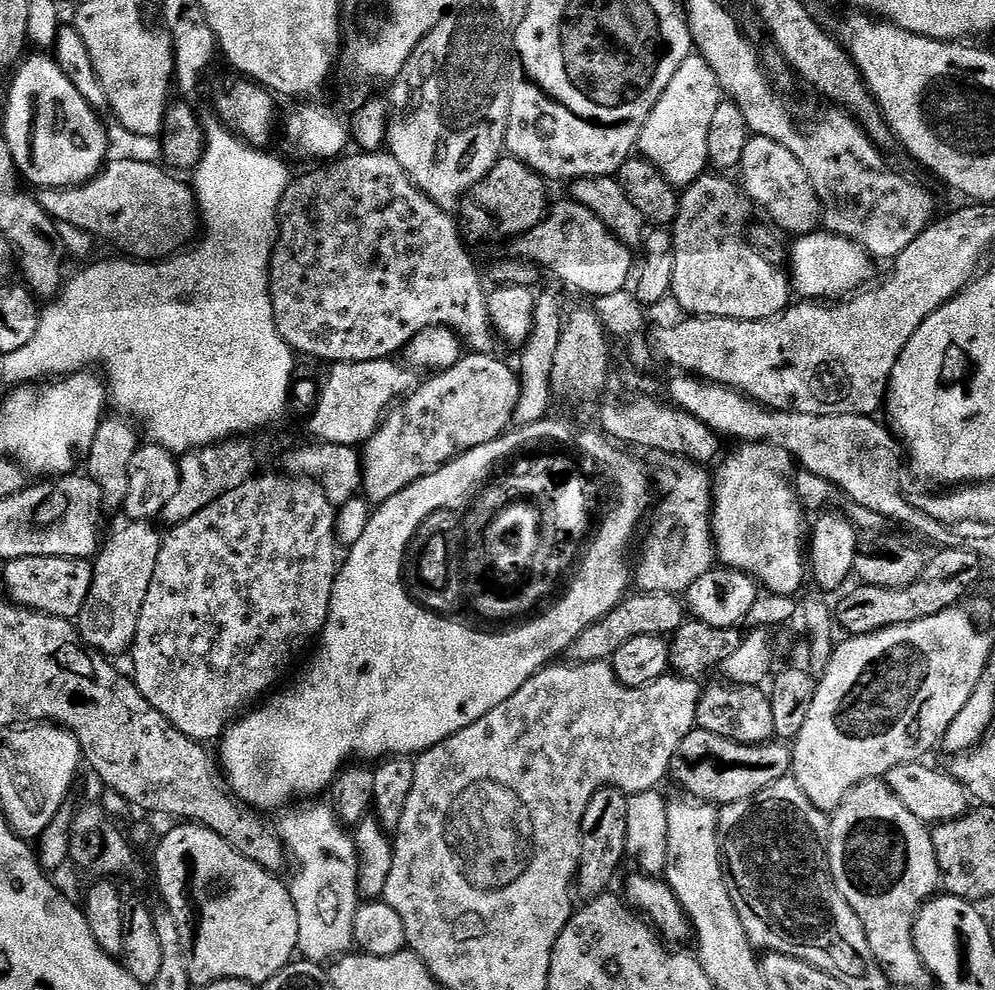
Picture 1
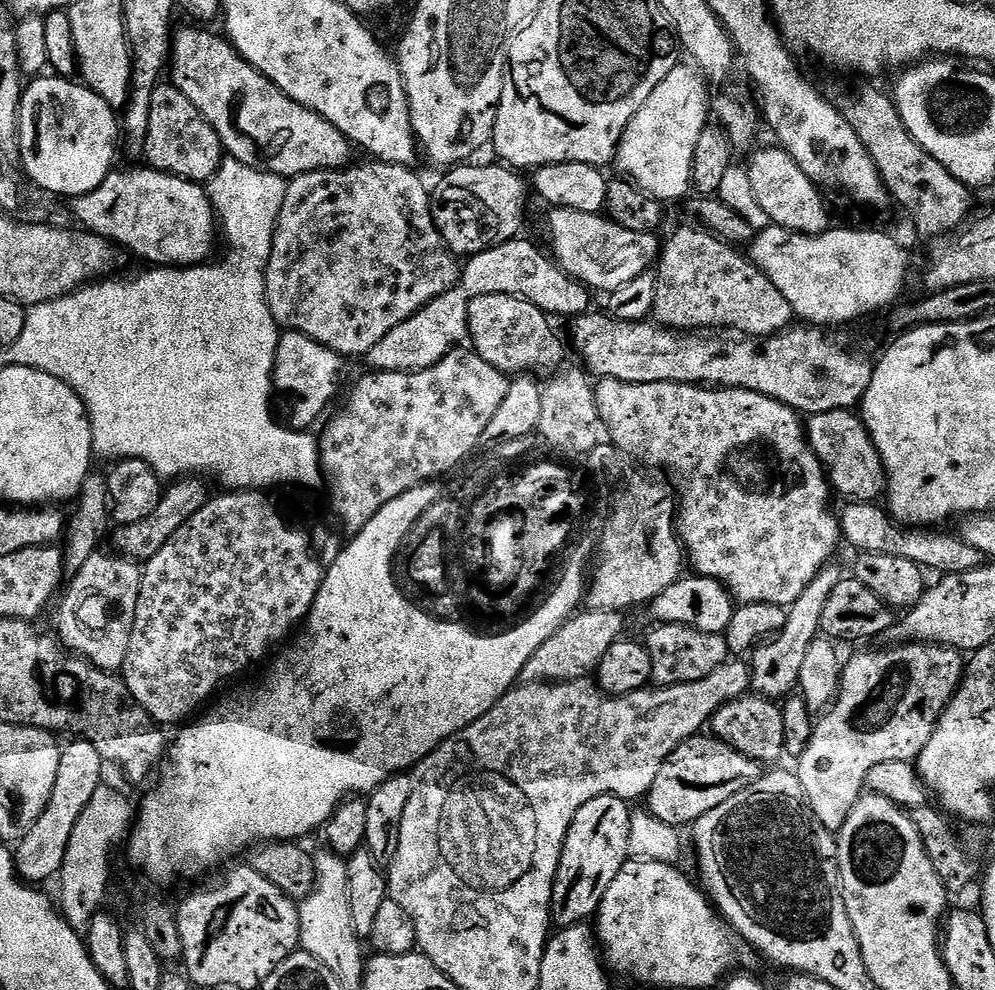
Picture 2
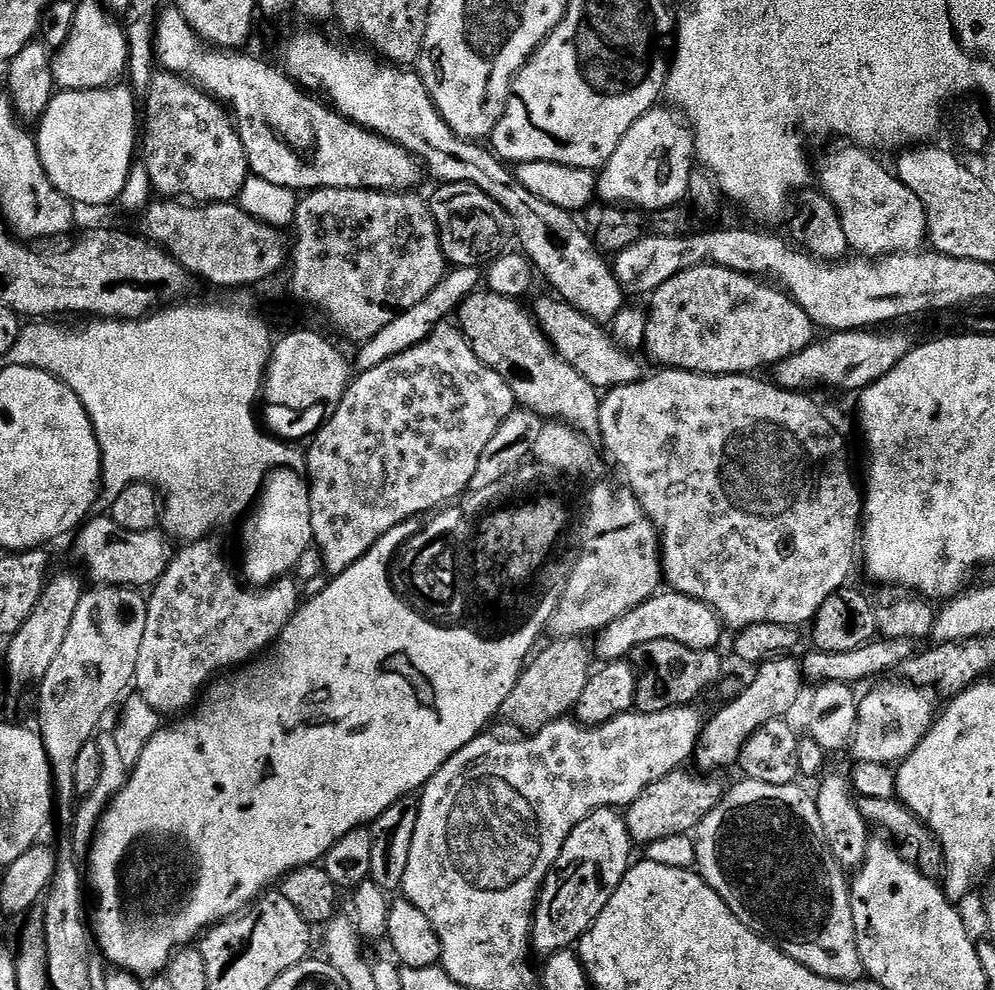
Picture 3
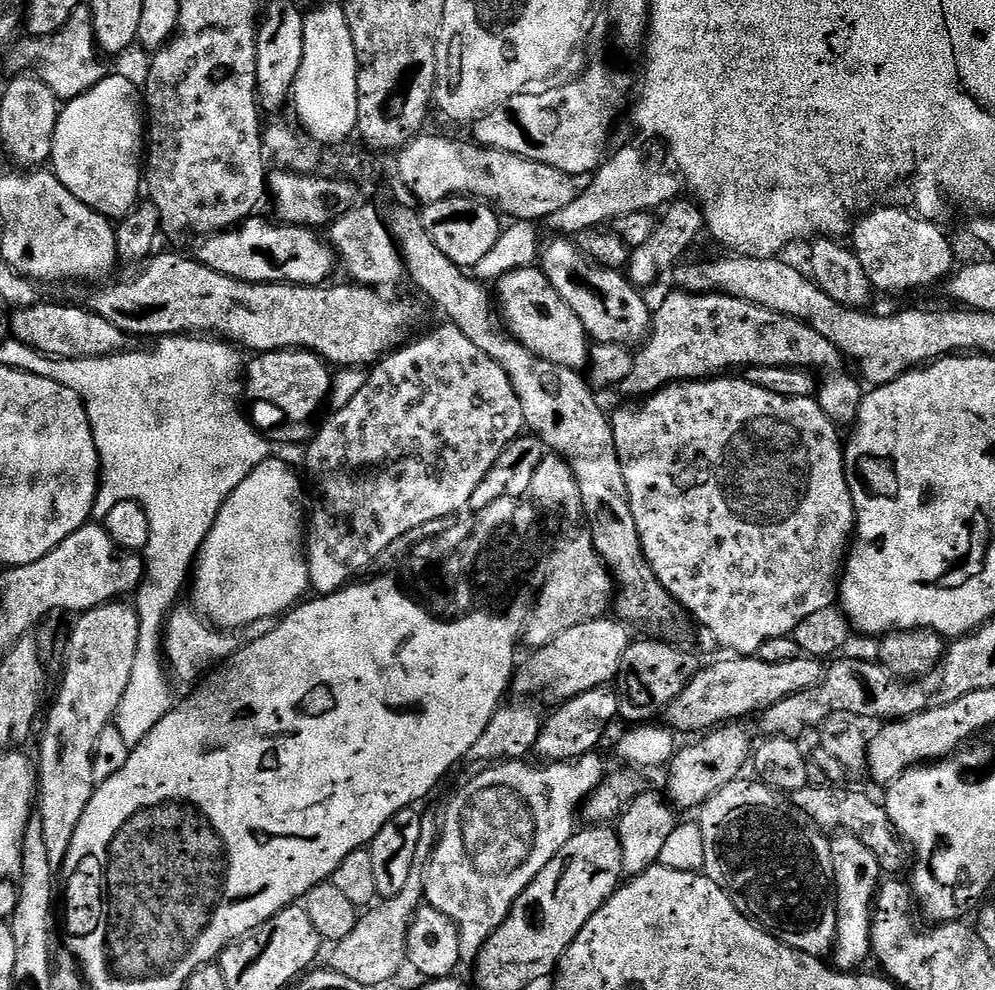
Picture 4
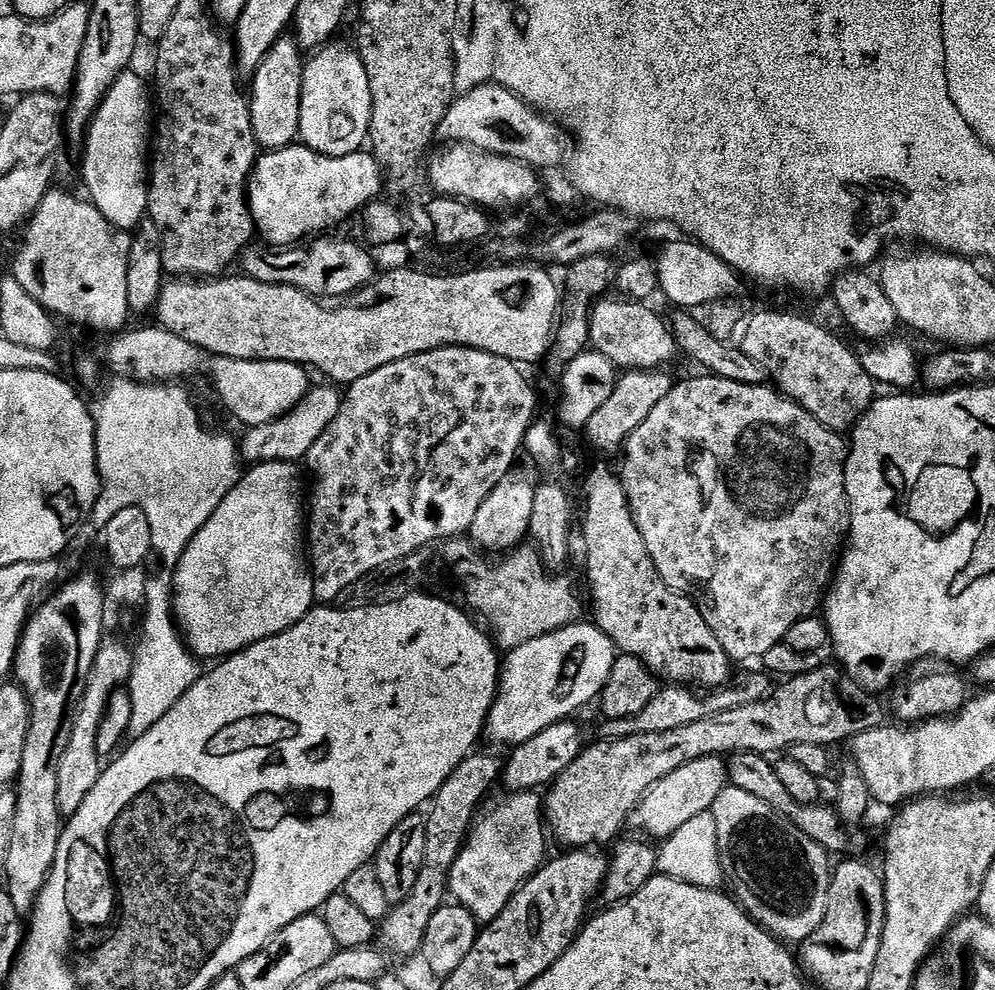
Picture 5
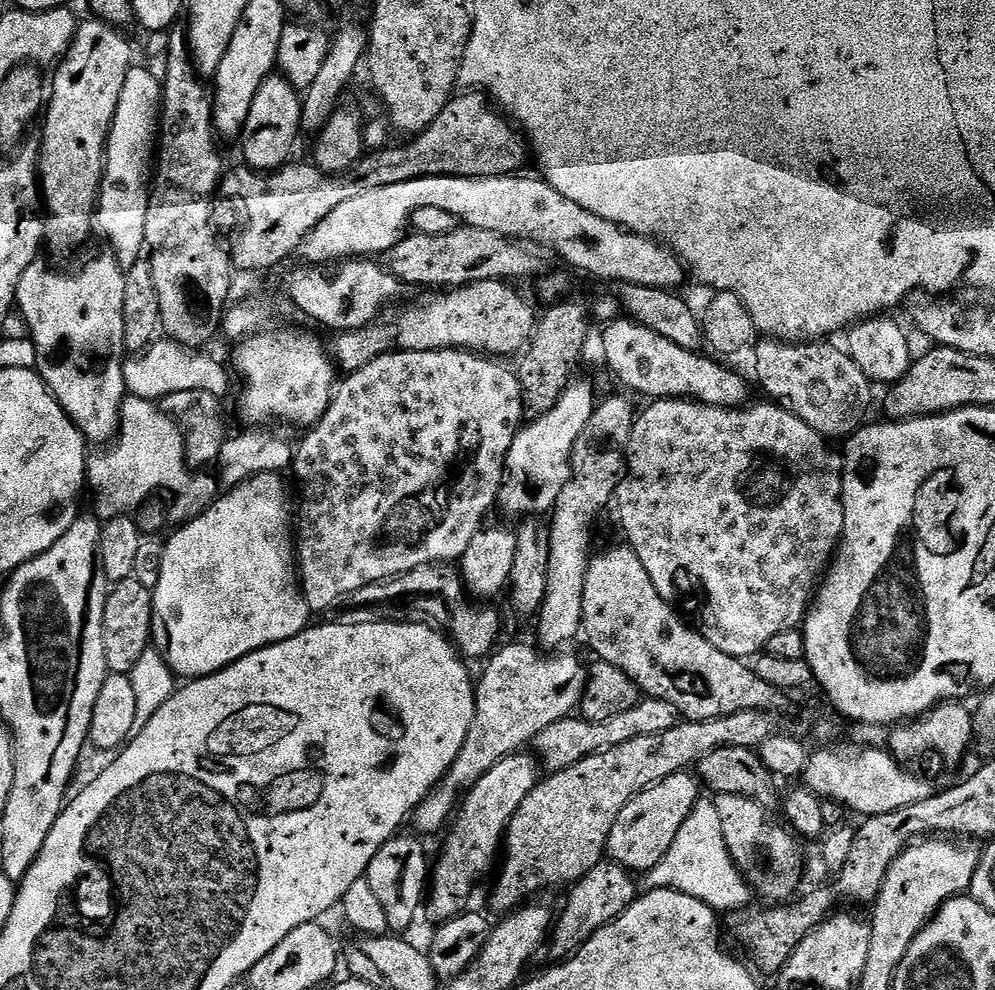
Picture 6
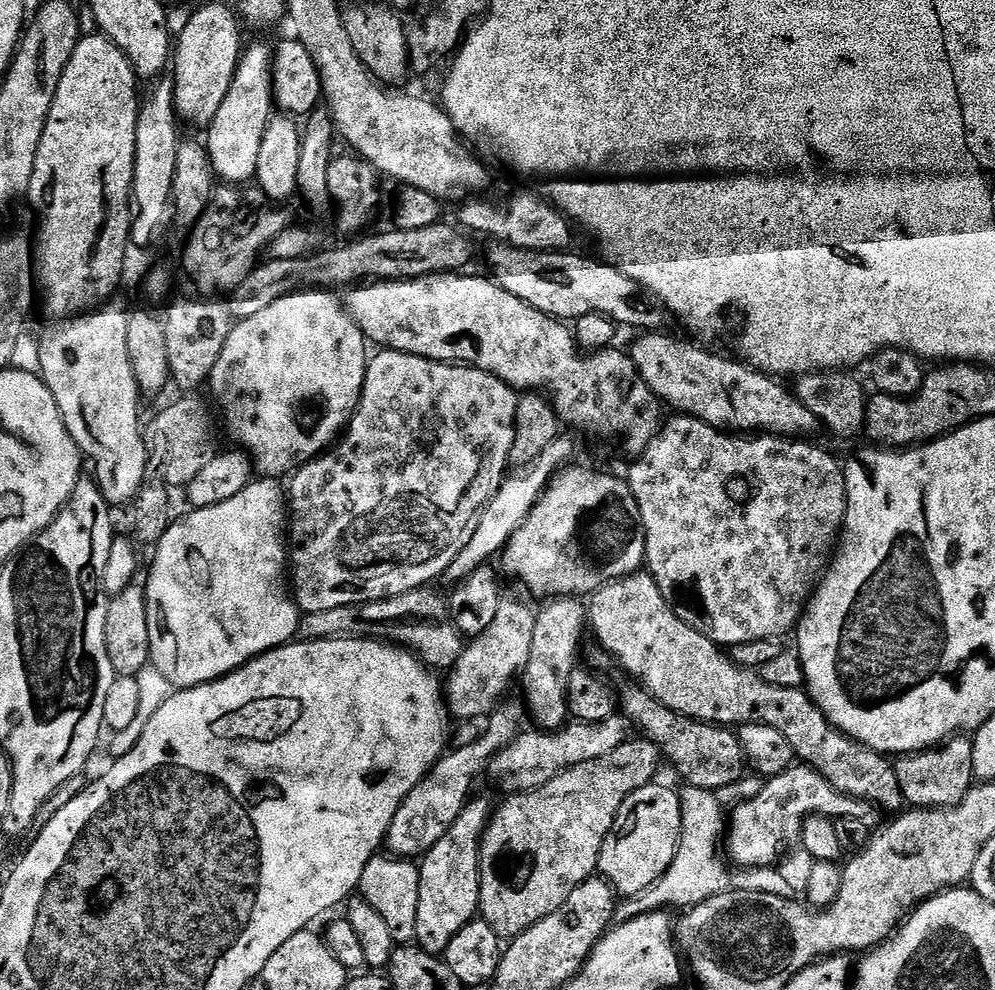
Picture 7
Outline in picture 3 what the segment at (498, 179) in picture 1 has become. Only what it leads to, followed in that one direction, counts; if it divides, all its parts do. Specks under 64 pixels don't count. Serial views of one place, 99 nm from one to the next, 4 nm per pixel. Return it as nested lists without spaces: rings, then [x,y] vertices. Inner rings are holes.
[[[466,183],[440,184],[437,189],[437,192],[430,196],[430,207],[438,226],[444,258],[449,265],[457,268],[480,268],[501,255],[511,245],[508,243],[513,243],[514,229],[510,214],[506,210],[502,210],[502,206],[498,206],[498,202],[494,202],[494,198],[490,198],[482,190],[478,190],[478,186]]]

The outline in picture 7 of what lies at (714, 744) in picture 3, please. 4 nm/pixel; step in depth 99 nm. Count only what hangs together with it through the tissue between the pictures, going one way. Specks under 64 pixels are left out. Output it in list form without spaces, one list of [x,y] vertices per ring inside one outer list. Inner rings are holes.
[[[660,783],[642,786],[622,802],[622,810],[618,810],[618,818],[602,846],[598,872],[610,881],[617,897],[634,898],[673,871],[682,834],[682,806],[679,791]]]

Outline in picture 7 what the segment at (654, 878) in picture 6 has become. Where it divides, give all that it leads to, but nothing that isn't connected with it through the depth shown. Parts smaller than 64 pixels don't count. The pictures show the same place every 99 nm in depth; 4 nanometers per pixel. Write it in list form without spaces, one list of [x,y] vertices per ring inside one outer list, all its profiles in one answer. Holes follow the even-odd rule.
[[[684,786],[679,789],[679,793],[682,806],[682,834],[674,870],[658,878],[658,882],[642,890],[642,894],[634,898],[621,899],[616,905],[616,924],[625,924],[651,912],[673,910],[672,908],[690,909],[695,904],[706,902],[706,898],[714,898],[718,894],[729,891],[733,885],[741,892],[761,892],[774,894],[778,898],[787,900],[793,899],[792,884],[779,872],[779,867],[733,871],[726,863],[722,855],[722,837],[726,832],[726,812],[714,792]]]

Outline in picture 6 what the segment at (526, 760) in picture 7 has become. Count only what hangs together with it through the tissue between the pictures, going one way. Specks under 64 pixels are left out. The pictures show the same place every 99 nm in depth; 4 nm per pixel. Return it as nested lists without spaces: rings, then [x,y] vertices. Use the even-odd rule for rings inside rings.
[[[641,698],[631,710],[602,722],[590,722],[576,714],[562,718],[546,726],[546,730],[536,736],[534,748],[541,765],[549,773],[561,772],[582,762],[582,758],[590,758],[611,748],[623,749],[633,738],[646,738],[646,734],[662,734],[662,730],[670,730],[675,724],[681,723],[681,720],[679,710],[669,700]]]

